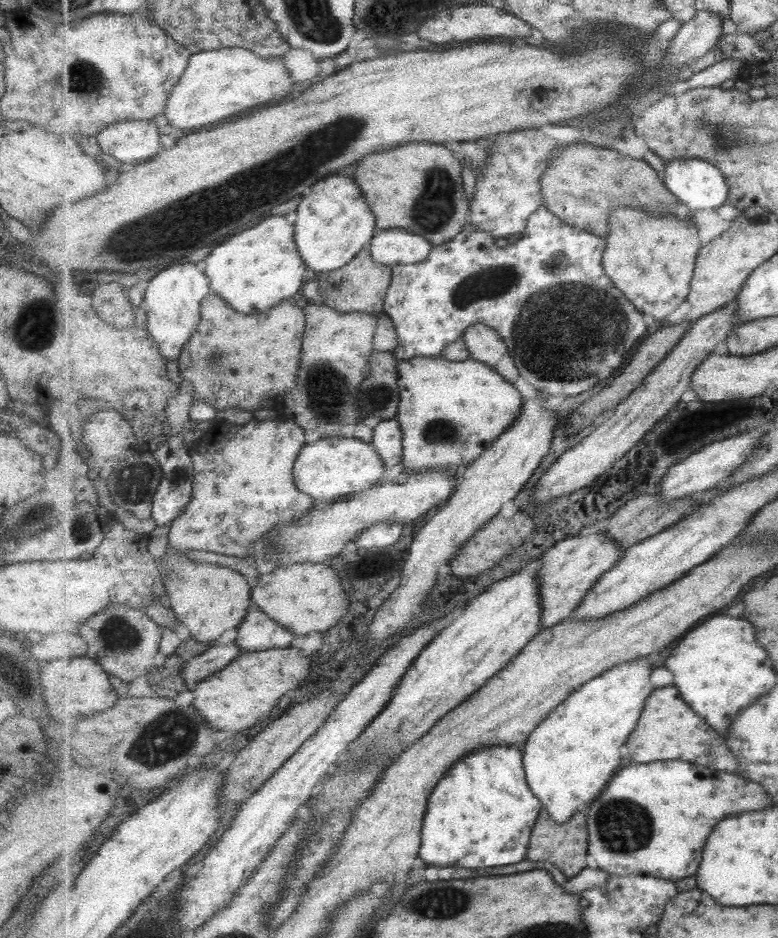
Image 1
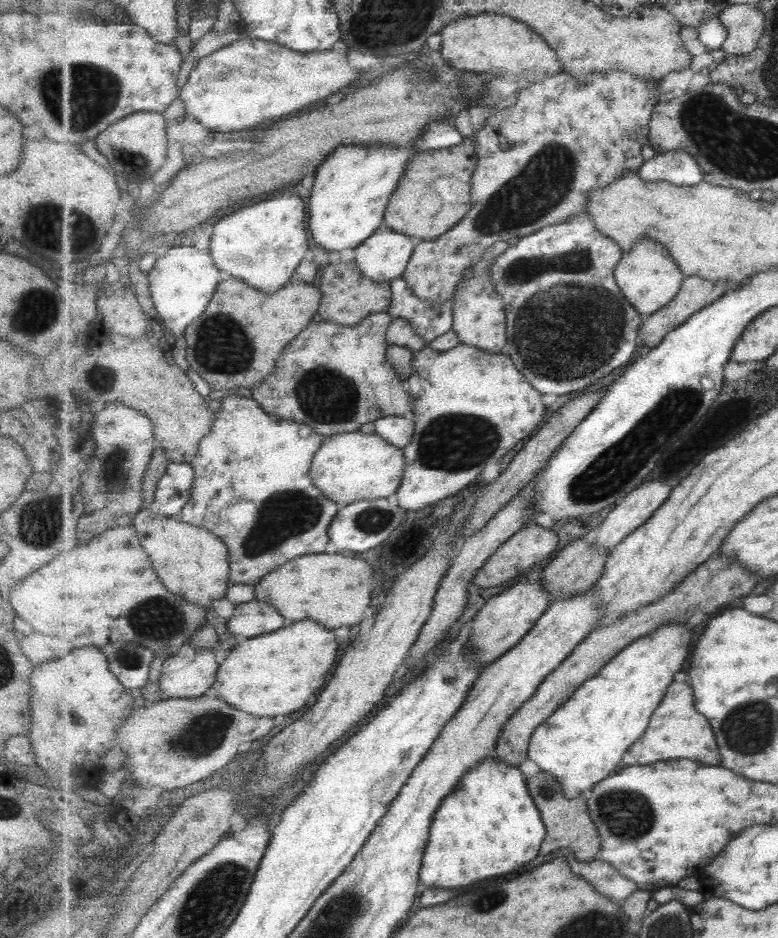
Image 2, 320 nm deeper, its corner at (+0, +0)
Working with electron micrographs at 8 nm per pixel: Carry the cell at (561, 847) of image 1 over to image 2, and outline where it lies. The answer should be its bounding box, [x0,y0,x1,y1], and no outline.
[528,770,602,862]

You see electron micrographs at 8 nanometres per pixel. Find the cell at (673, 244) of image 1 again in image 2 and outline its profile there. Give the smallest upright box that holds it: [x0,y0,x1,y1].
[616,236,686,317]

